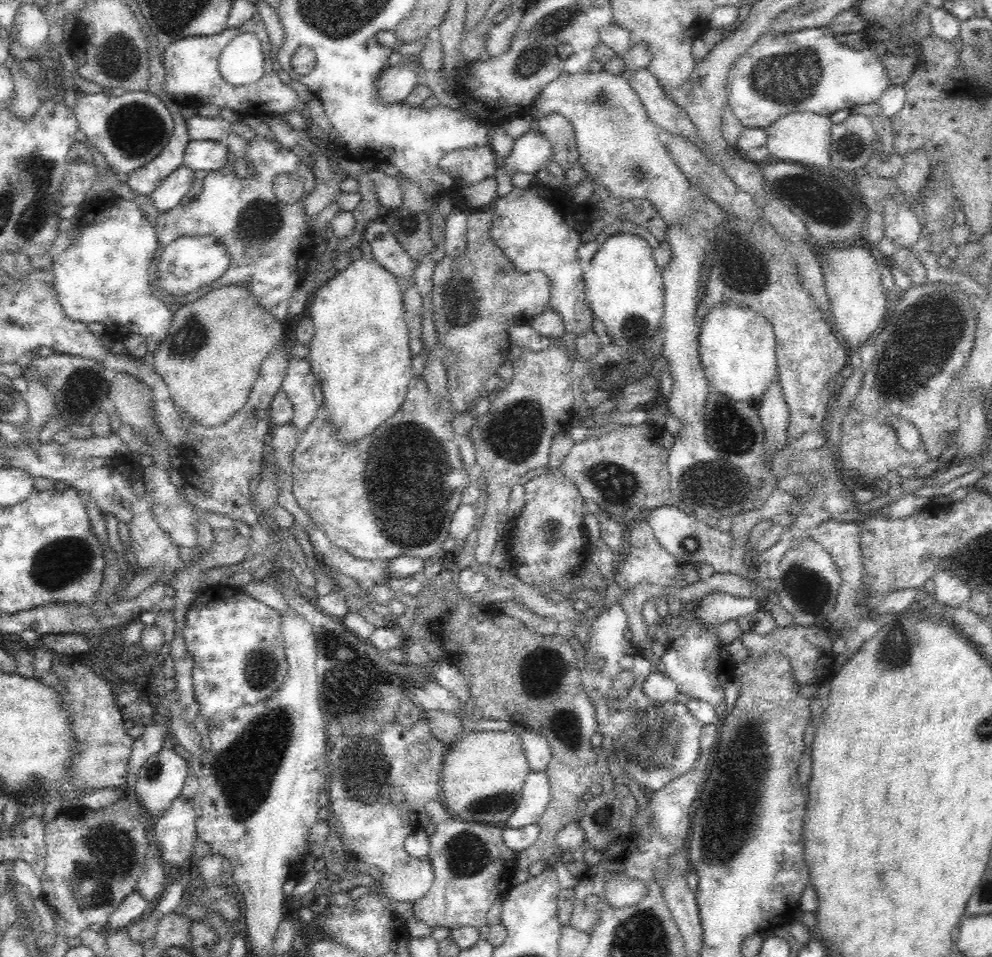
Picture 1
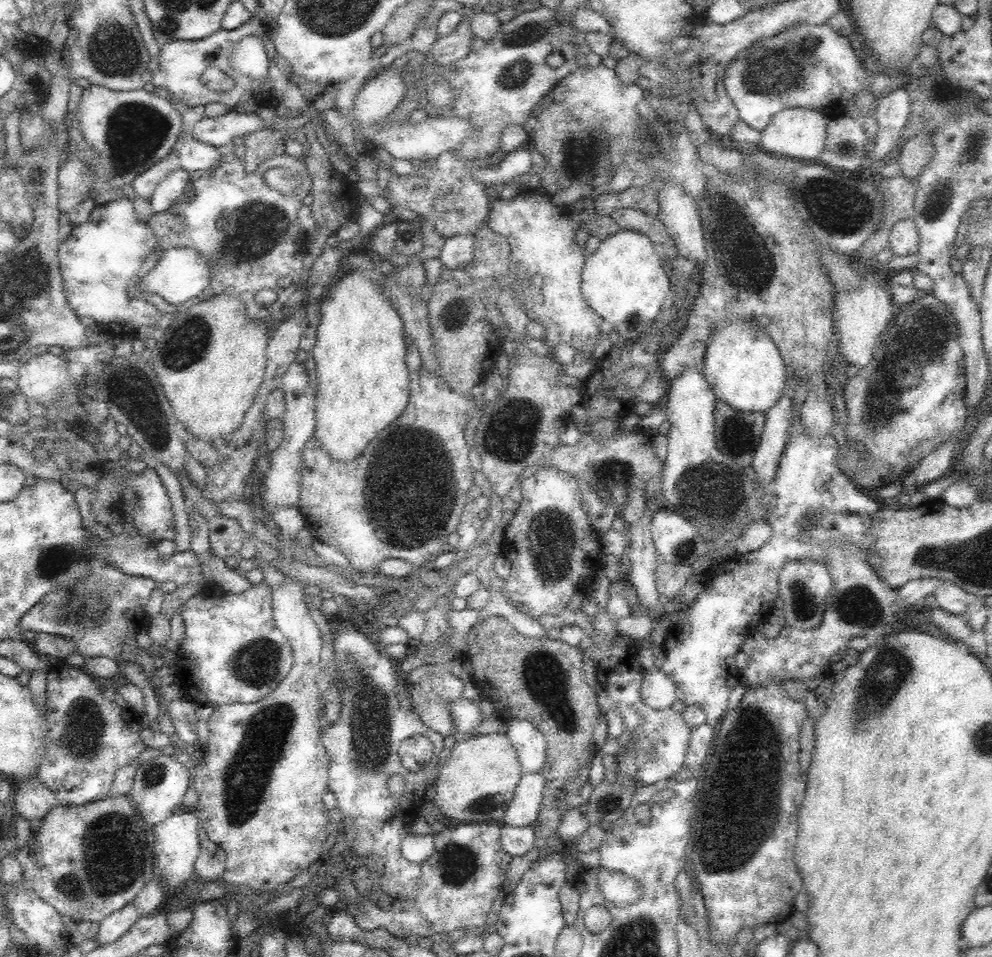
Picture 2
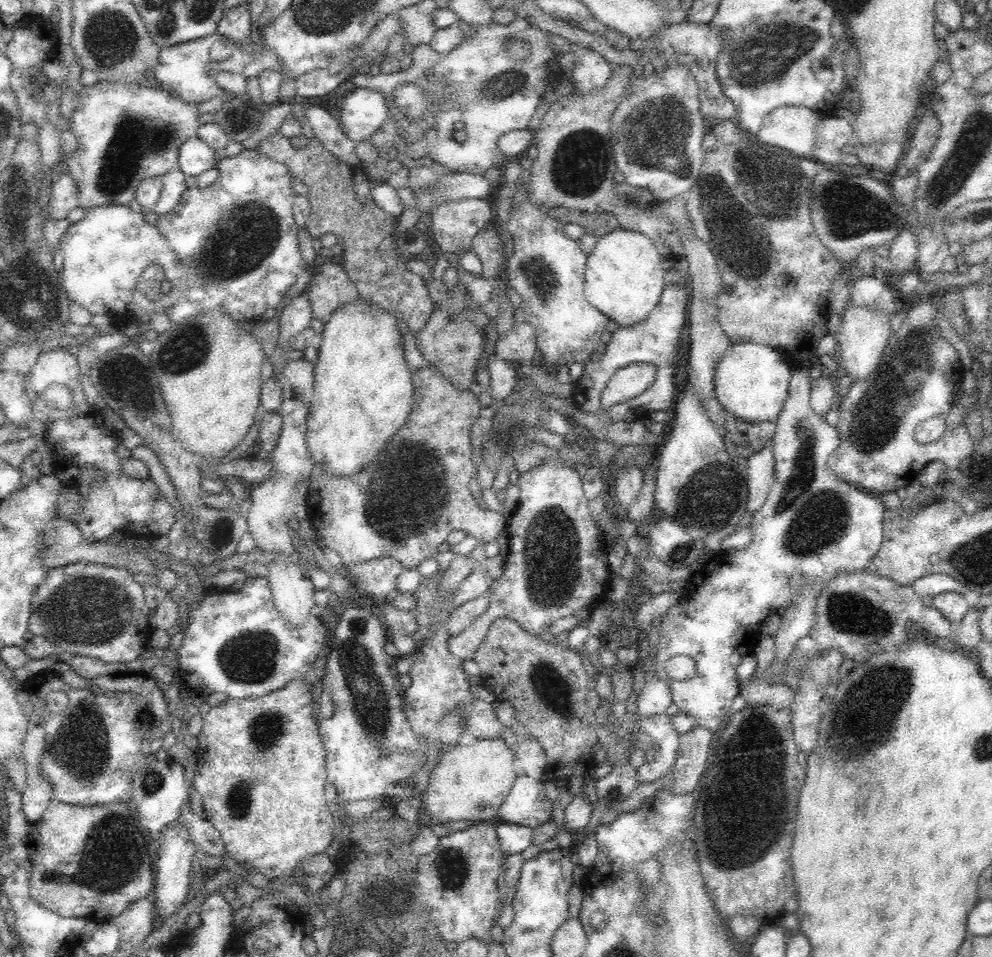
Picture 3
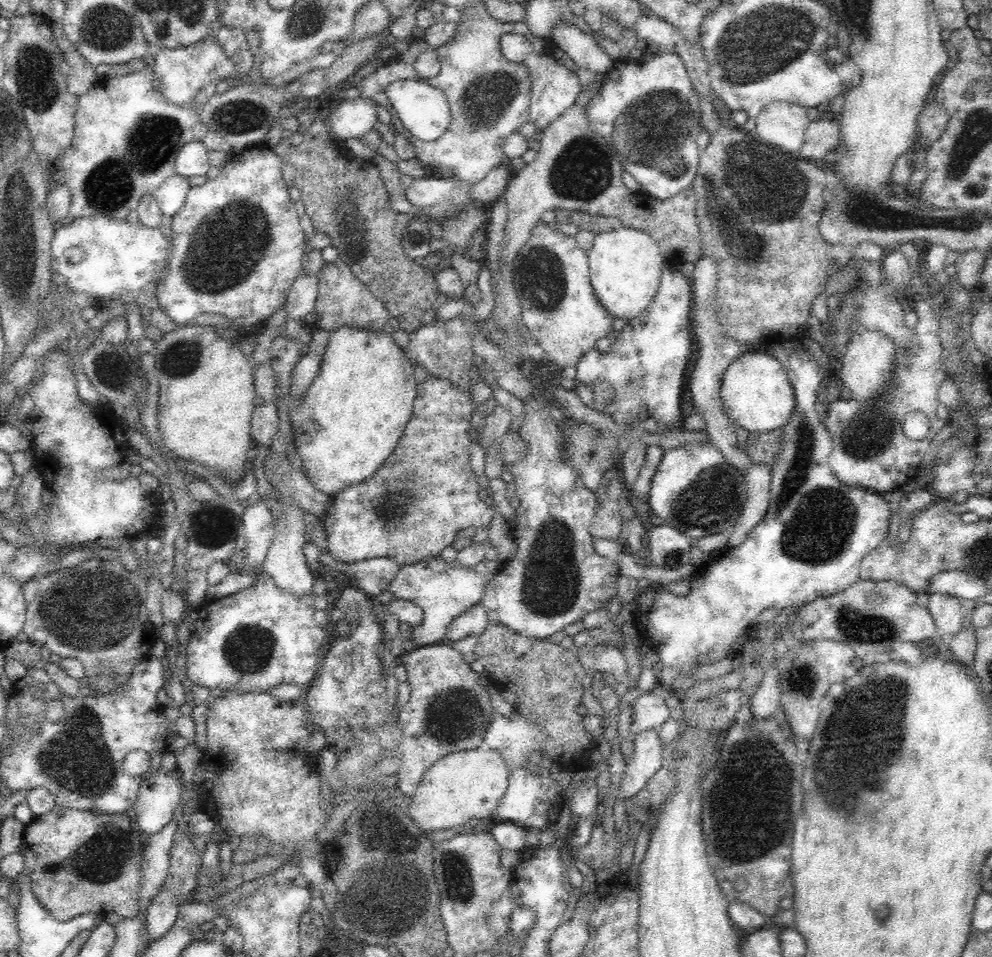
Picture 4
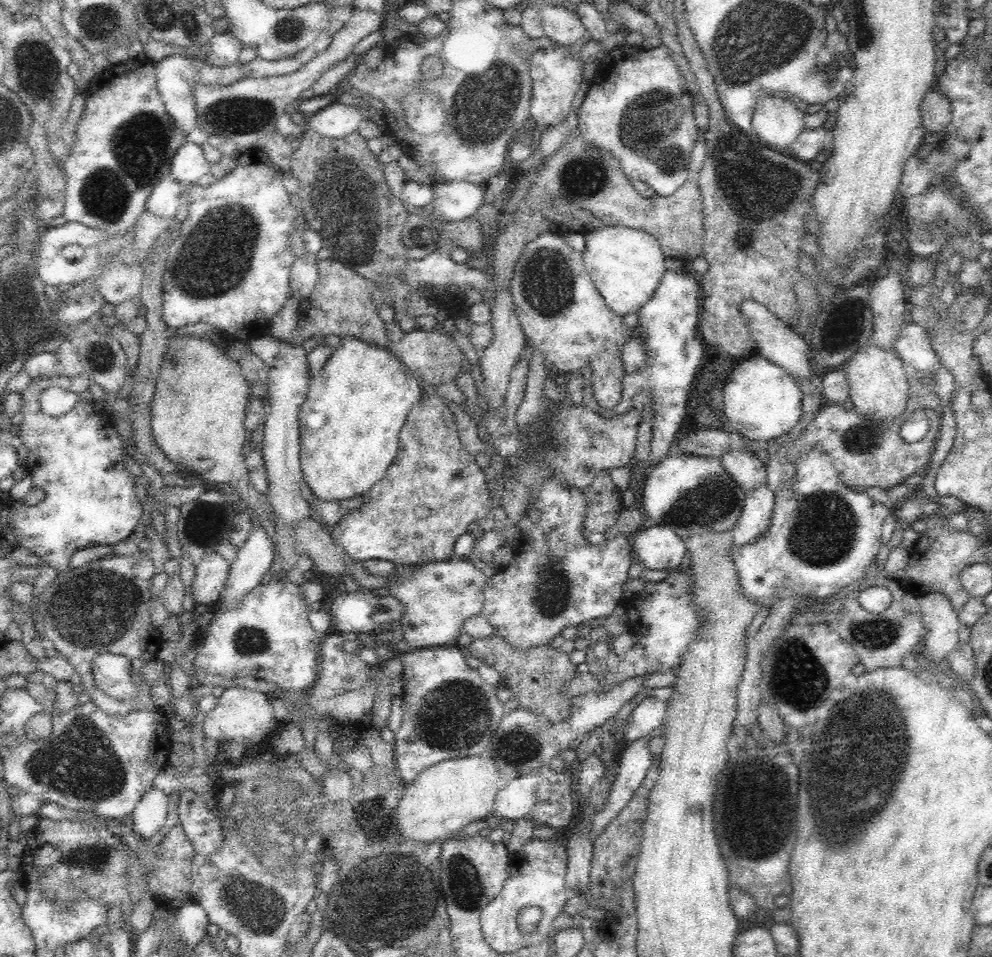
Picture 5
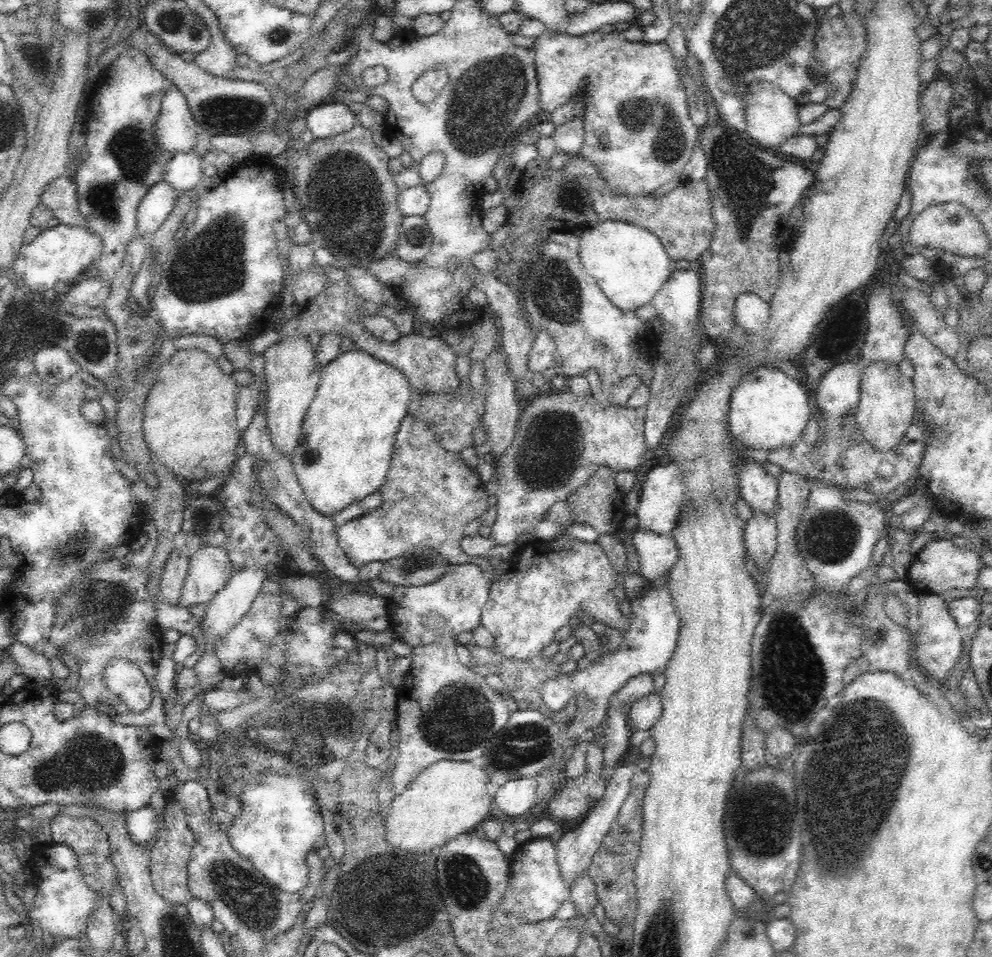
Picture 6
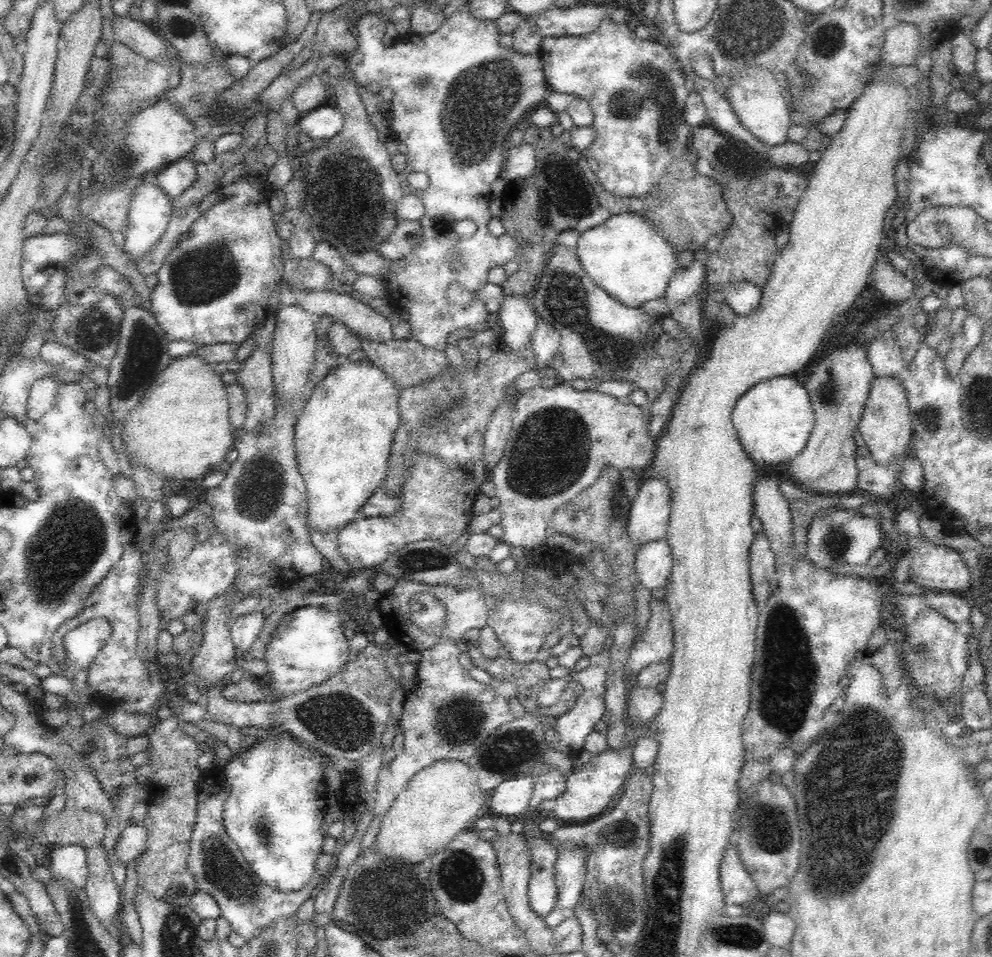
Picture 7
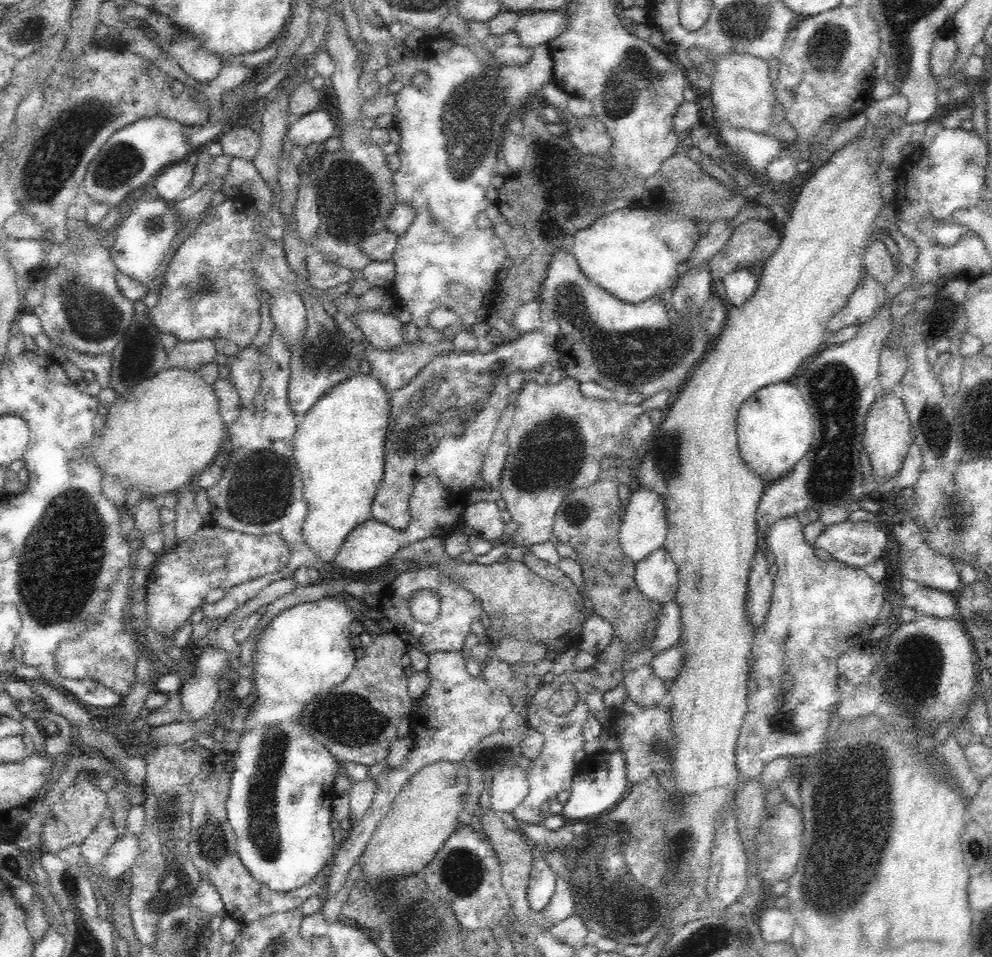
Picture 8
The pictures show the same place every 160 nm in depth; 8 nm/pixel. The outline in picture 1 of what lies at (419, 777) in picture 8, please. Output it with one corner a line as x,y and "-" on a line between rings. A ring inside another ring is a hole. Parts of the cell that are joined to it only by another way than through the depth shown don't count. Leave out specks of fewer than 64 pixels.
469,731
463,734
459,743
451,748
444,757
442,779
440,780
440,798
444,807
446,807
447,815
454,819
474,818
472,822
501,826
516,810
516,806
520,802
524,780
526,780
530,771
524,749
522,749
522,741
516,733
508,731

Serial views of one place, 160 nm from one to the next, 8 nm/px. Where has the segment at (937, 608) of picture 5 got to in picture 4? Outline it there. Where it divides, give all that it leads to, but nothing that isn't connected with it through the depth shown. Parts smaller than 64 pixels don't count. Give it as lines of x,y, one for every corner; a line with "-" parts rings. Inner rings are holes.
931,593
926,609
936,623
936,631
939,636
958,634
963,629
963,624
968,620
963,614
962,604
956,596
951,594

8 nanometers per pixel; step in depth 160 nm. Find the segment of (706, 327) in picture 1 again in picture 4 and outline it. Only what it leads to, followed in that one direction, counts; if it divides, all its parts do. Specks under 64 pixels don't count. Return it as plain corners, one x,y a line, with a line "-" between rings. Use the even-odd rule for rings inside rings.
749,350
734,359
724,373
719,393
728,418
752,434
784,428
795,405
795,390
782,363
760,351

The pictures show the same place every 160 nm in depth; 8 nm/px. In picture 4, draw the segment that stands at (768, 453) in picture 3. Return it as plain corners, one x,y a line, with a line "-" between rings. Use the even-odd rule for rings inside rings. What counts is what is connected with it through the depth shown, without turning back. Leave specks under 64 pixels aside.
752,464
745,473
746,501
743,512
736,520
729,534
729,547
735,547
744,542
751,530
766,516
770,504
771,467
766,464

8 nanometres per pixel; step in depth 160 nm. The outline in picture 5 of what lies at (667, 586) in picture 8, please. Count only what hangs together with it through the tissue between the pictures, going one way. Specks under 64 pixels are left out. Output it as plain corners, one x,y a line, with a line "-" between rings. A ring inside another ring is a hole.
656,525
639,530
631,537
633,555
638,557
644,568
674,571
681,569
686,545
682,537
671,528

